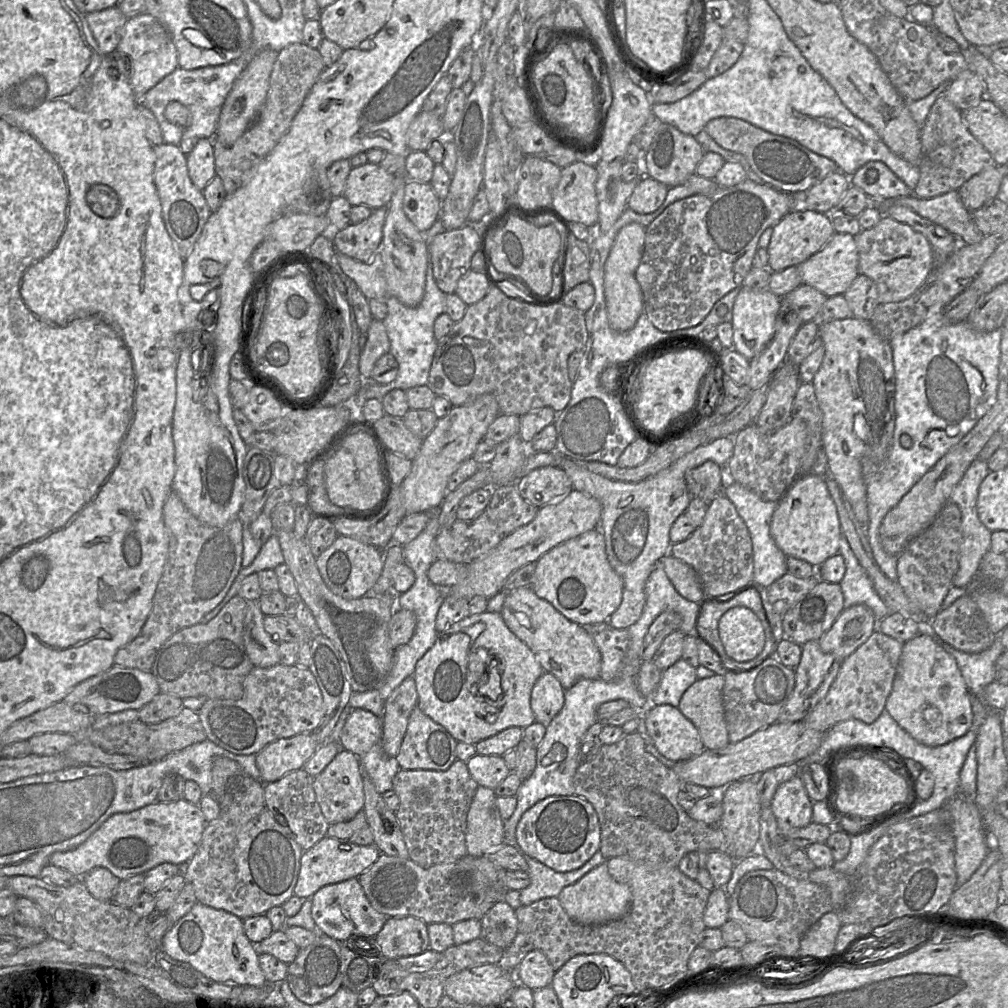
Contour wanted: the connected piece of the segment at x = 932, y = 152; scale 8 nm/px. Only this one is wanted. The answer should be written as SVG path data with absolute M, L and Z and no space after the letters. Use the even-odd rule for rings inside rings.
M944 95L936 100L922 126L921 143L922 157L918 165L920 177L913 193L922 199L958 190L972 176L995 164L991 154L967 128L962 111Z

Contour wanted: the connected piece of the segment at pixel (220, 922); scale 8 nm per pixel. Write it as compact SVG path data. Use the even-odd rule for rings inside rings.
M197 902L164 934L161 947L171 958L190 964L216 982L255 987L266 983L257 947L245 935L243 920L224 910Z

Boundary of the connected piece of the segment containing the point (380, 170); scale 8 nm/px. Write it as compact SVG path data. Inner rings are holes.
M367 162L352 167L343 196L352 206L366 205L371 209L387 207L395 189L395 175L380 164Z

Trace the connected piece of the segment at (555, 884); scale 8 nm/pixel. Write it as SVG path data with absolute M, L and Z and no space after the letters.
M597 851L583 866L569 872L557 872L538 860L524 855L528 863L528 876L530 884L520 890L520 901L523 906L528 906L538 900L558 897L561 891L580 880L595 867L607 861Z

